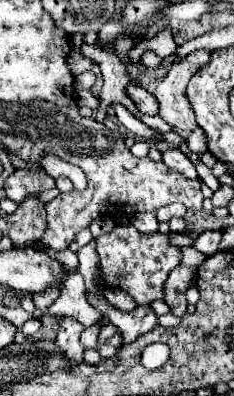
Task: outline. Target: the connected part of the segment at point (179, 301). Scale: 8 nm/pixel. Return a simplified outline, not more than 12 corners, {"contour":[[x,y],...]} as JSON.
{"contour":[[178,265],[166,281],[164,301],[172,313],[186,313],[186,289],[196,281],[196,267]]}

